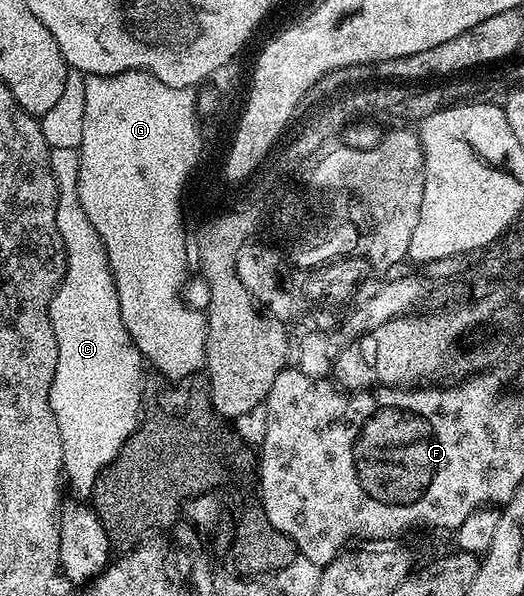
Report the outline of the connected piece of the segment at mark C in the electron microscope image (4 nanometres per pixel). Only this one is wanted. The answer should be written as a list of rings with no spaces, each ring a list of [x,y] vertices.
[[[51,148],[51,167],[57,184],[57,232],[61,232],[61,240],[67,257],[65,276],[57,288],[57,292],[51,301],[51,323],[53,332],[57,336],[57,372],[53,376],[53,384],[49,392],[49,400],[53,408],[53,416],[57,416],[57,428],[61,432],[63,441],[63,472],[65,482],[71,485],[71,490],[76,499],[87,500],[91,497],[91,491],[95,488],[95,482],[99,479],[99,473],[119,454],[119,449],[127,445],[127,439],[135,433],[141,421],[141,407],[145,402],[145,377],[143,378],[143,366],[145,359],[135,346],[135,341],[129,336],[125,324],[121,320],[121,300],[117,296],[117,288],[113,280],[113,272],[109,268],[109,256],[105,252],[105,244],[101,244],[101,236],[97,236],[97,228],[93,228],[89,216],[85,216],[85,208],[81,208],[81,200],[77,196],[77,180],[79,179],[79,152],[73,148]]]

